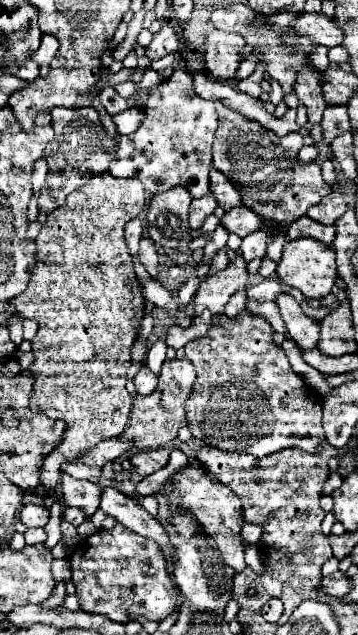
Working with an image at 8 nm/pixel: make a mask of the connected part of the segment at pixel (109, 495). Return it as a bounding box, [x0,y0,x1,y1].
[99,487,173,571]

